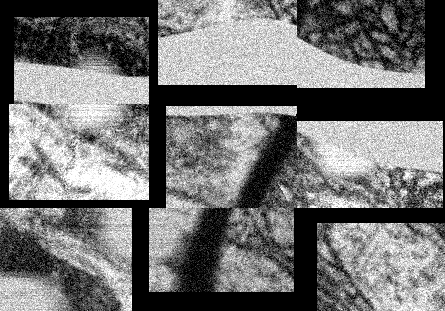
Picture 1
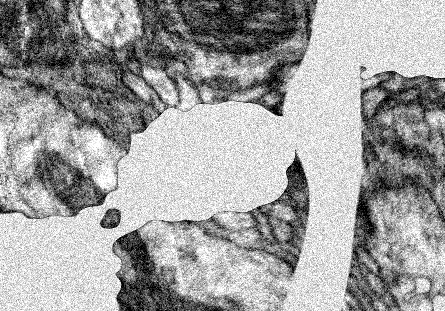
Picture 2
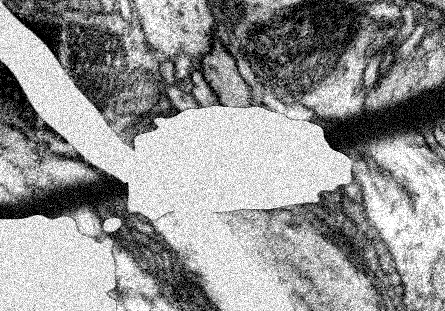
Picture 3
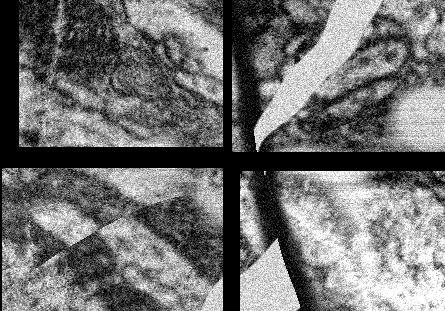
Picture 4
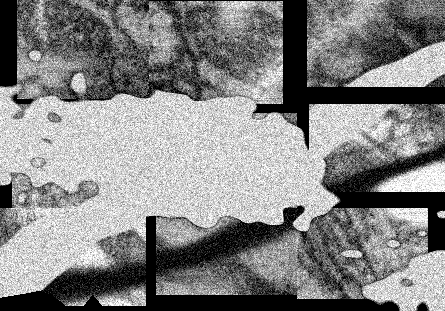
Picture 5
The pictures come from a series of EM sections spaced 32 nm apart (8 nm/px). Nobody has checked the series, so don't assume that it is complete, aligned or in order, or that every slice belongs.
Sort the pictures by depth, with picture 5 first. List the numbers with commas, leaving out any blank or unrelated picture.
5, 2, 1, 4, 3

